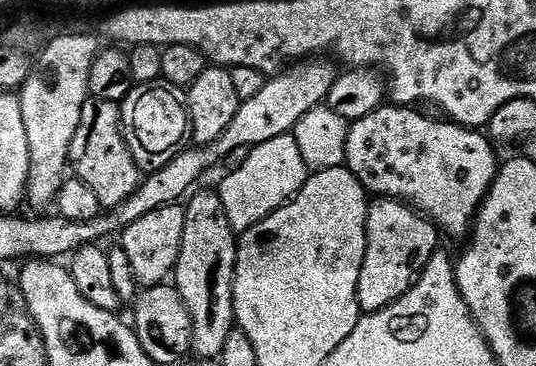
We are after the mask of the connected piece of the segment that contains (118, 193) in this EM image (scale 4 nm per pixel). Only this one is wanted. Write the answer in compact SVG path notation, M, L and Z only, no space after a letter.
M87 97L80 112L80 128L70 149L70 166L73 173L100 200L103 208L119 206L138 190L144 177L143 167L134 159L134 153L128 148L125 136L122 135L122 112L117 102Z

